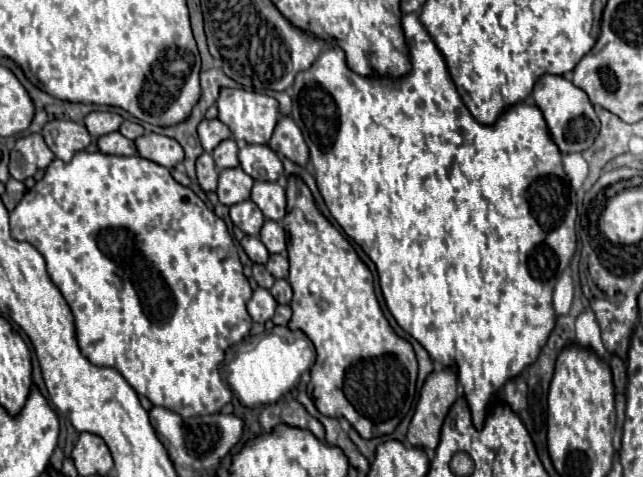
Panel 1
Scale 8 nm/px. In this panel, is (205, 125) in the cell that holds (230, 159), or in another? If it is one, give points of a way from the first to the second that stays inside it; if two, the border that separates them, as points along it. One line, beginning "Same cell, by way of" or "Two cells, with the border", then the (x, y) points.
Two cells, with the border (211, 153), (214, 151), (214, 148), (216, 148), (216, 146), (219, 146), (222, 142), (224, 142), (224, 140), (233, 139)

